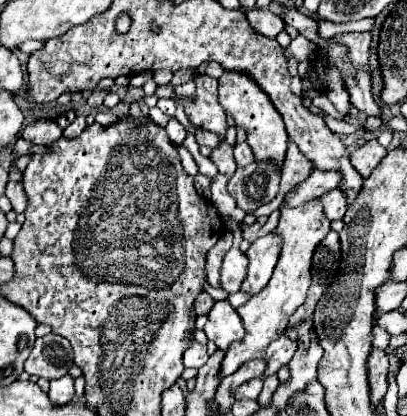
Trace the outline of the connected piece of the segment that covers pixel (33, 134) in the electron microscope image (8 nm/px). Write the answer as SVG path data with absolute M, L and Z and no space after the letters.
M30 122L22 130L22 138L36 146L50 146L62 138L62 128L56 122Z

